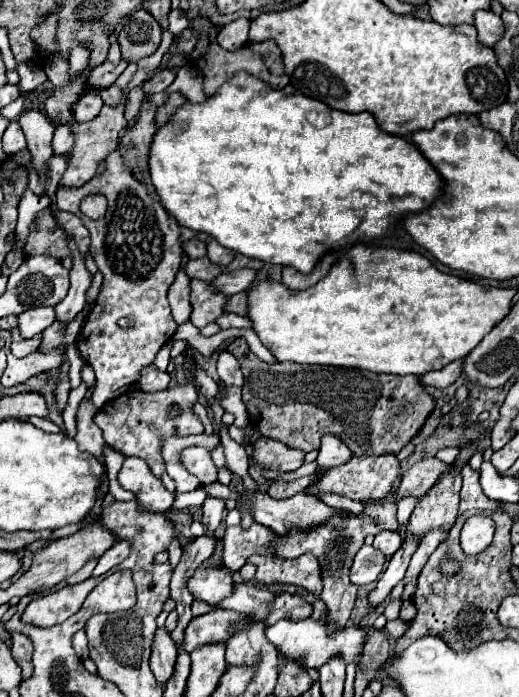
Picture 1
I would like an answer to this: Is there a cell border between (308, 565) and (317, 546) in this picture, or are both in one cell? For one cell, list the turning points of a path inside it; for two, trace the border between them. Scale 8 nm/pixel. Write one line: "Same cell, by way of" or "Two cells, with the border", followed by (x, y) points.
Two cells, with the border (275, 555), (285, 559), (294, 559), (307, 553), (315, 556), (321, 566), (323, 582), (323, 590), (319, 597)

